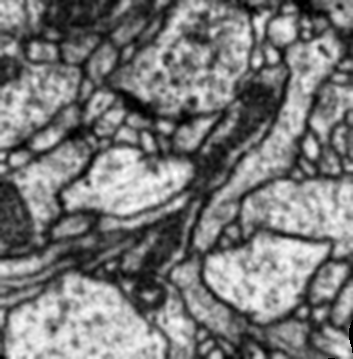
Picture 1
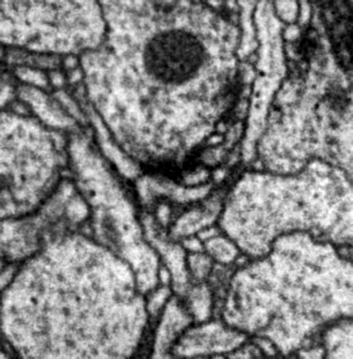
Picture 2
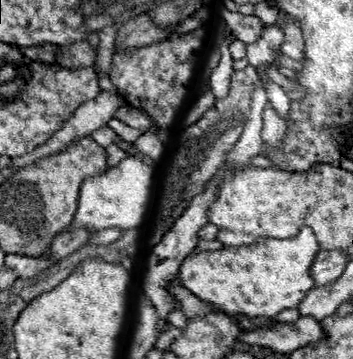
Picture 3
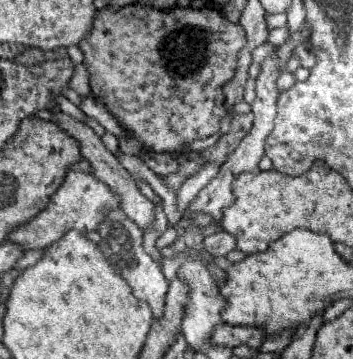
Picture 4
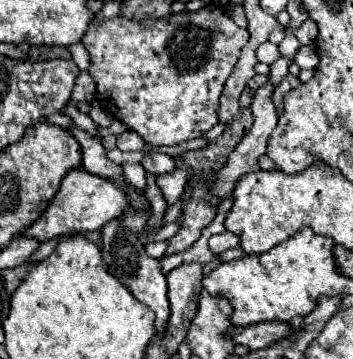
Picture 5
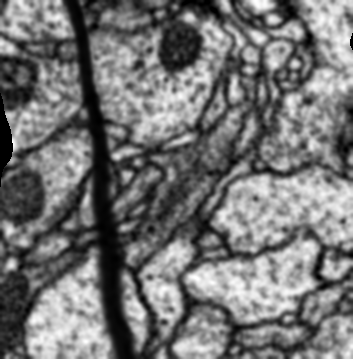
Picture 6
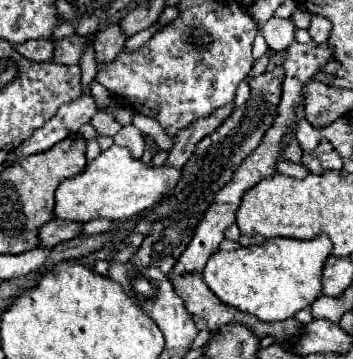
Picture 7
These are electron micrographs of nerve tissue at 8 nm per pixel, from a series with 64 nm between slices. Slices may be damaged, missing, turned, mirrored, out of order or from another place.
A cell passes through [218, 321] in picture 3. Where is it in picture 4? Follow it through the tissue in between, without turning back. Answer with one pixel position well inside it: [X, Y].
[204, 315]

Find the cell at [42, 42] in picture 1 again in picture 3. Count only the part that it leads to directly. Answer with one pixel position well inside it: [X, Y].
[47, 53]

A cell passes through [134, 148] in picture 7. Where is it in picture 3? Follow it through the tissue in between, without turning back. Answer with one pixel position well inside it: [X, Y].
[150, 145]

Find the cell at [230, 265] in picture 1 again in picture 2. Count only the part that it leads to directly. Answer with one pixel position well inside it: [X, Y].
[303, 286]

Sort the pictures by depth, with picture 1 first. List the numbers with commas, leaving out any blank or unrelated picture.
1, 7, 3, 6, 5, 4, 2

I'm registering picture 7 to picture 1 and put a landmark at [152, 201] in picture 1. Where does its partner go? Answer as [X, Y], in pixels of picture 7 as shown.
[152, 201]

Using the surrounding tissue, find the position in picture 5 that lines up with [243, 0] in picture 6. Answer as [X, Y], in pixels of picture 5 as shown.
[260, 0]

